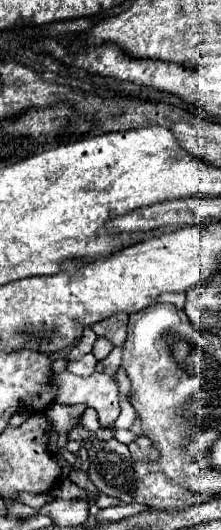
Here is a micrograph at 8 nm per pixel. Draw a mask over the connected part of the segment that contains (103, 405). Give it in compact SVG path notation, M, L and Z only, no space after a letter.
M64 371L52 375L52 385L56 389L54 403L92 407L102 427L110 427L120 415L118 385L114 377L106 373L94 371L90 377L78 377Z

